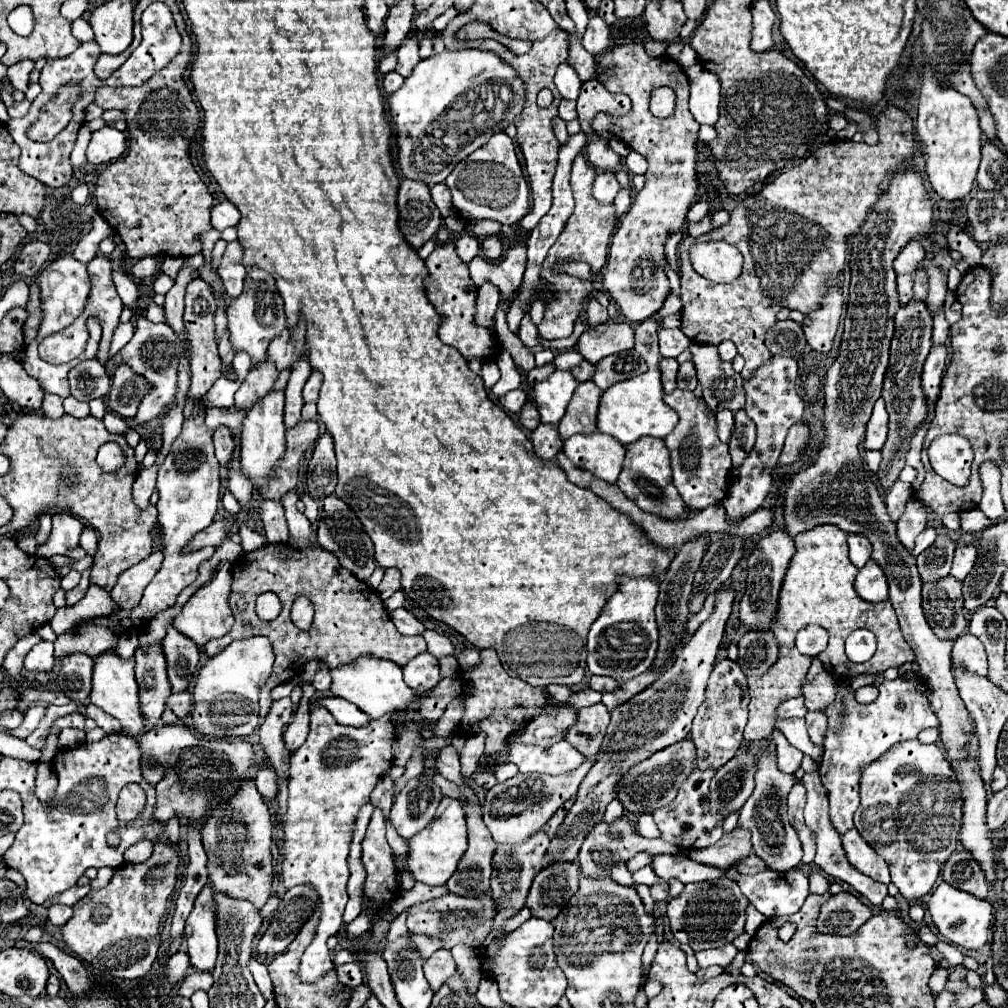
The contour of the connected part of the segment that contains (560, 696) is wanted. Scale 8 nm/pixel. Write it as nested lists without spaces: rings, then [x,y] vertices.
[[[549,685],[547,687],[547,691],[549,691],[549,695],[551,695],[551,699],[555,699],[555,701],[567,701],[569,699],[569,695],[571,695],[571,691],[569,691],[569,687],[567,685]]]

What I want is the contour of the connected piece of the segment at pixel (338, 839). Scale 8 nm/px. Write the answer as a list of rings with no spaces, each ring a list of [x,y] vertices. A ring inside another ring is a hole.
[[[317,707],[311,711],[311,731],[307,741],[291,753],[289,759],[289,799],[283,823],[283,885],[311,885],[321,899],[321,921],[317,937],[307,947],[301,959],[299,977],[307,983],[319,979],[333,969],[327,939],[343,925],[343,911],[347,903],[347,853],[355,815],[361,805],[369,803],[369,795],[377,779],[391,767],[391,745],[395,739],[395,725],[389,715],[381,719],[369,719],[365,727],[345,727],[335,717]]]

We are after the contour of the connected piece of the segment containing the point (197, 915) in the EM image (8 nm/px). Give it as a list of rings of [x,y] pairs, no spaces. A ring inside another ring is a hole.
[[[207,883],[199,893],[191,915],[185,925],[187,953],[195,969],[213,973],[217,959],[217,935],[215,935],[215,901],[211,899],[213,885]]]

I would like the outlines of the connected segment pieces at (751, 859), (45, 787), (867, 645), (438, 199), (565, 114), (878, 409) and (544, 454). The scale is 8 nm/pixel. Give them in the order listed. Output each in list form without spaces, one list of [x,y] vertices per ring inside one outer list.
[[[751,853],[747,859],[743,859],[743,861],[739,861],[739,863],[735,863],[733,865],[739,873],[745,873],[745,875],[755,875],[755,873],[759,873],[759,871],[765,871],[767,867],[763,867],[763,861],[755,855],[755,853]]]
[[[37,763],[37,797],[41,801],[49,801],[57,787],[57,775],[53,771],[51,763]]]
[[[857,629],[847,637],[847,657],[853,663],[869,661],[875,653],[875,635],[867,629]]]
[[[437,183],[435,187],[431,187],[431,197],[433,197],[433,203],[437,205],[437,209],[441,211],[443,217],[447,217],[447,215],[453,211],[453,205],[451,205],[451,191],[447,189],[445,183]]]
[[[561,101],[559,103],[559,117],[563,119],[563,121],[571,121],[571,119],[575,119],[577,117],[577,111],[575,111],[575,101]]]
[[[877,399],[875,407],[873,407],[873,415],[867,423],[867,431],[865,431],[865,441],[863,441],[863,447],[867,451],[871,449],[881,449],[885,439],[887,439],[887,411],[885,411],[885,403],[883,399]]]
[[[539,425],[533,433],[531,433],[531,441],[535,445],[535,453],[541,459],[555,459],[559,449],[563,447],[563,441],[559,439],[557,427],[555,425]]]

